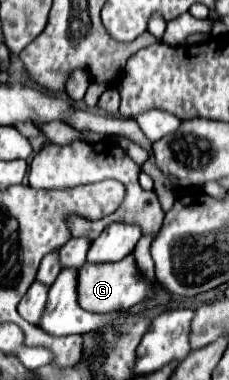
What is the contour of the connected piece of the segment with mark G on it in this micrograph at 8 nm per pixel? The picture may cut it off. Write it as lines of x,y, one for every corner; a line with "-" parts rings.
131,254
115,264
83,264
77,272
77,302
87,312
129,310
131,306
153,298
153,288
155,284
147,282
137,272
135,258

